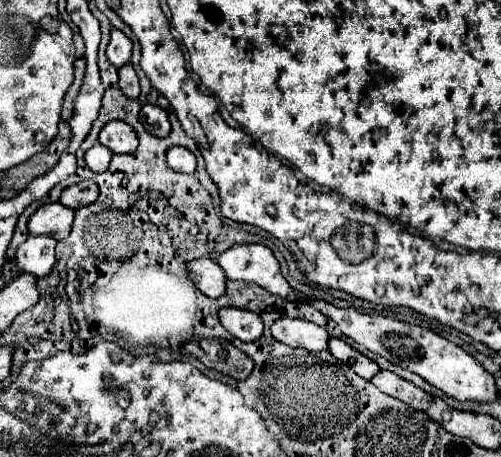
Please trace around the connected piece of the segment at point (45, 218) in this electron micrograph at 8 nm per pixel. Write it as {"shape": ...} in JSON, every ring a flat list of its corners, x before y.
{"shape":[[48,203,42,205,30,219,28,231,30,235,52,235,56,241,64,239,70,233,74,221,74,209,64,207,62,203]]}

